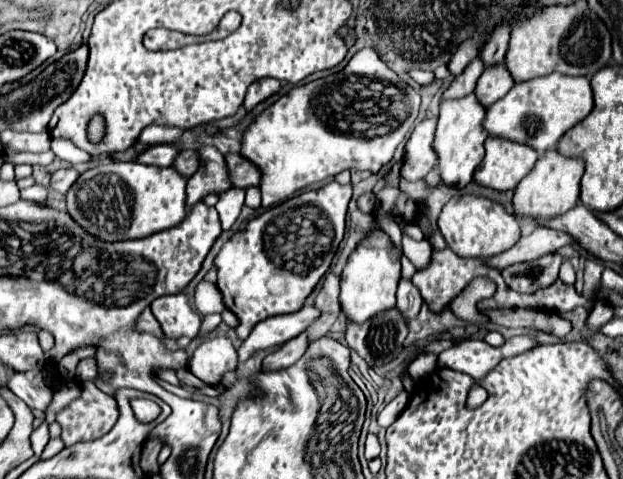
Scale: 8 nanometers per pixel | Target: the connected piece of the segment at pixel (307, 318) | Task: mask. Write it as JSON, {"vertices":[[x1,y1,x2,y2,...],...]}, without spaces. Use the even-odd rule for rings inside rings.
{"vertices":[[305,305,297,313,269,317,269,321,261,321,261,325,257,325,257,329,253,329,253,333,243,341,241,349,237,351,239,361,245,361,251,353,255,353,259,349,283,345,285,341,297,337,299,333,303,333,309,327,309,323,317,315,319,315,319,311,313,305]]}

